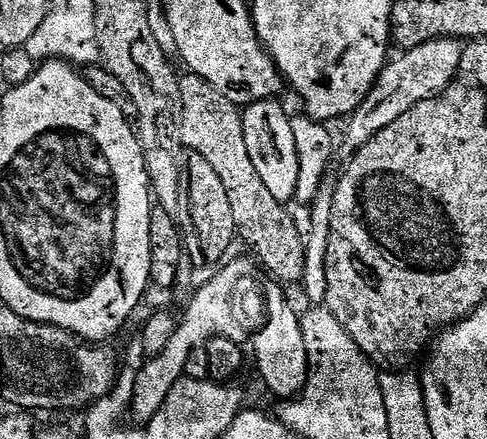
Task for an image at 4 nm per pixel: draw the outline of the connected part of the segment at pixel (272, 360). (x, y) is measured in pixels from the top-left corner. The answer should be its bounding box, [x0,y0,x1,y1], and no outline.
[253,282,311,401]

